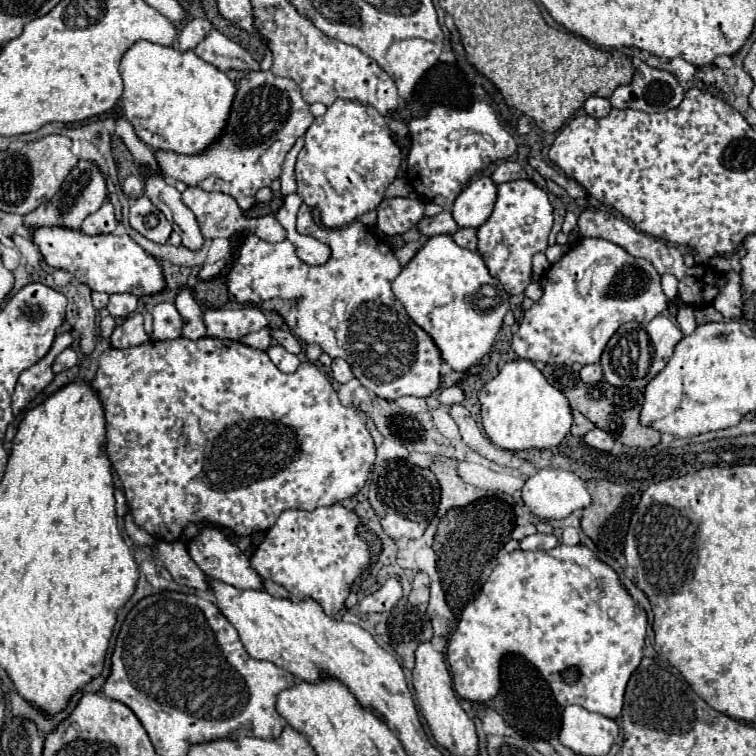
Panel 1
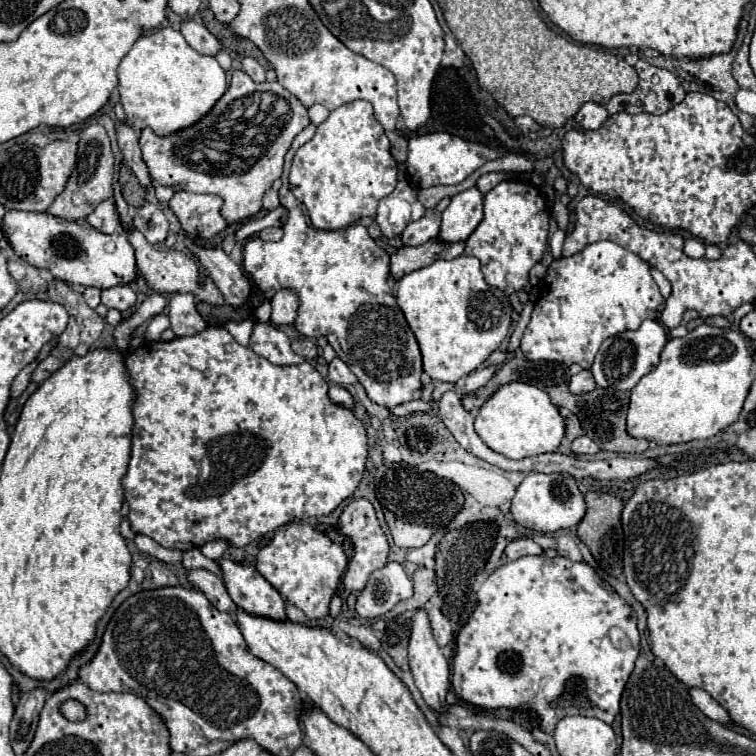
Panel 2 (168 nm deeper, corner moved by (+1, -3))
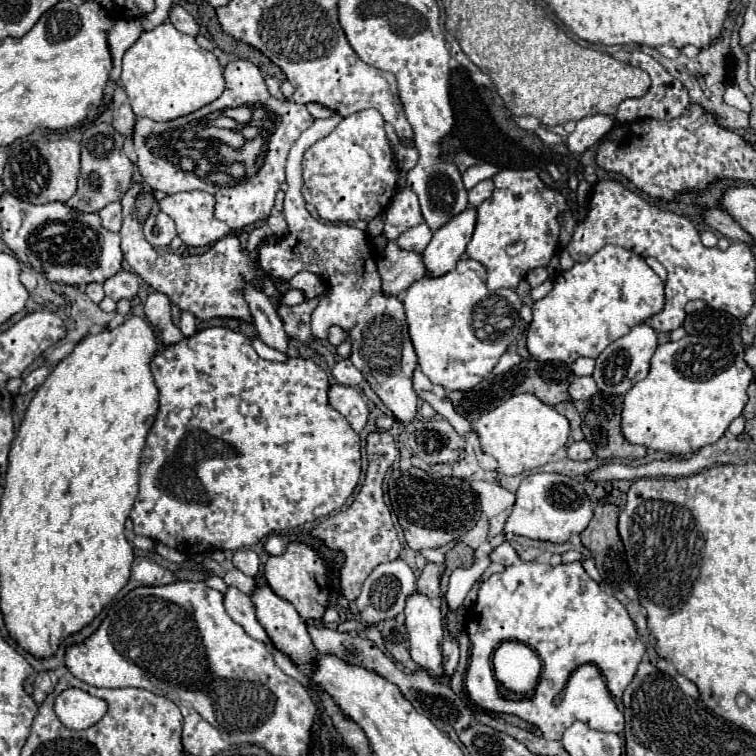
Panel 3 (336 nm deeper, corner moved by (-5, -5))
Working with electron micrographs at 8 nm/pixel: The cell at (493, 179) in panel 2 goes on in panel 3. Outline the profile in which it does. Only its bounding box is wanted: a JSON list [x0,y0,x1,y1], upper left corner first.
[469,179,493,207]

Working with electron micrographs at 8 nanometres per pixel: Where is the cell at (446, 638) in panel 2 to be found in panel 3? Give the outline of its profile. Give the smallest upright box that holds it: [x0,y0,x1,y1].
[443,635,459,677]

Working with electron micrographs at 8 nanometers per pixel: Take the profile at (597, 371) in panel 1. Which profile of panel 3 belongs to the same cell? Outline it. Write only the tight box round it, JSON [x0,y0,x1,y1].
[569,377,597,399]

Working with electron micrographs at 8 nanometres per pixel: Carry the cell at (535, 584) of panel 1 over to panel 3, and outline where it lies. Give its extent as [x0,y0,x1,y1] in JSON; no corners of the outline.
[465,561,645,741]

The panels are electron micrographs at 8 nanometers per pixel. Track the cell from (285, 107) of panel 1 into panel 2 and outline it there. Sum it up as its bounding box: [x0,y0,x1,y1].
[139,71,309,225]

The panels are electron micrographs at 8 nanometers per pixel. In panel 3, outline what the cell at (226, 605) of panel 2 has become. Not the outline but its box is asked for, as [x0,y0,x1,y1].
[223,587,269,643]

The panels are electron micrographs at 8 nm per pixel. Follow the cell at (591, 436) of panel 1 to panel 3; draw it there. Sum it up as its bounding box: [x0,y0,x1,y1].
[567,441,595,461]

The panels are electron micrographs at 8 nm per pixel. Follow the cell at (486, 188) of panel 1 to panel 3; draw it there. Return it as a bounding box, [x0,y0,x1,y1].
[423,205,477,275]

